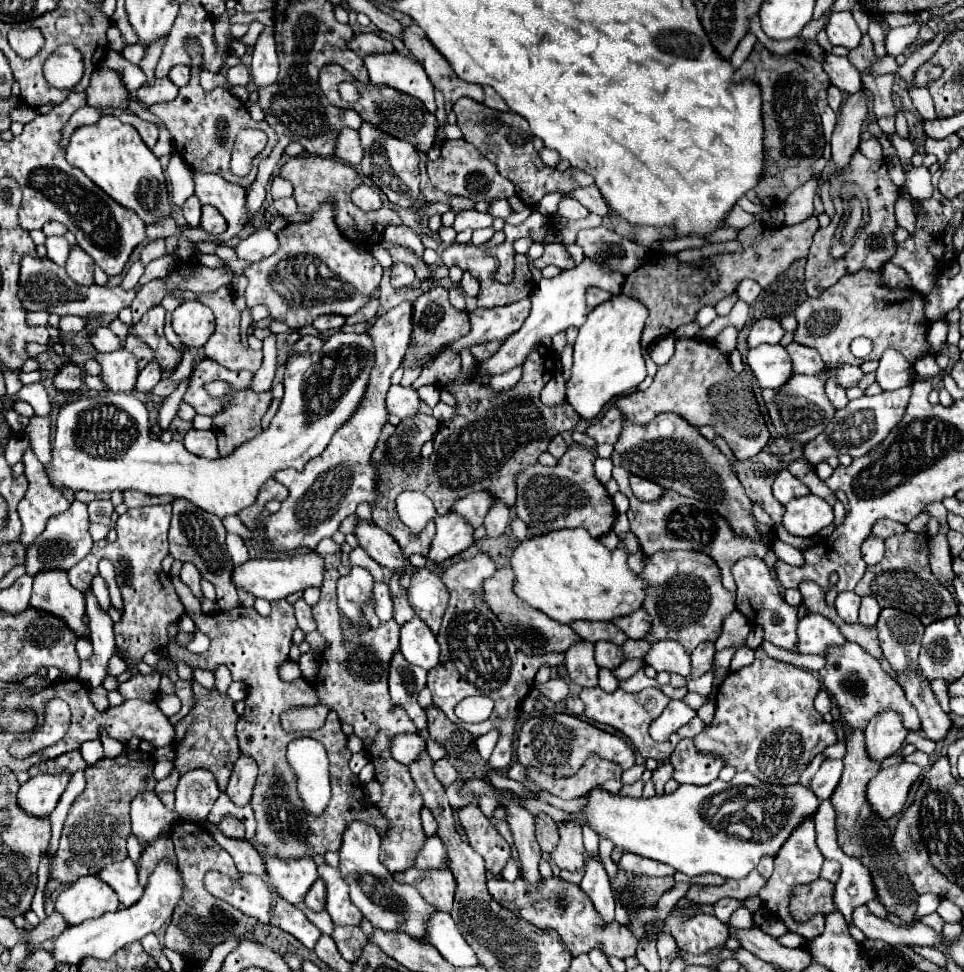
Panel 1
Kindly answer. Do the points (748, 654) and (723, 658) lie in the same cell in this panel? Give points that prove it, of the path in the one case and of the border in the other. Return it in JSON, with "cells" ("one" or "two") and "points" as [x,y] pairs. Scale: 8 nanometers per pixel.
{"cells":"two","points":[[730,671],[730,663],[735,653],[743,647],[748,647]]}

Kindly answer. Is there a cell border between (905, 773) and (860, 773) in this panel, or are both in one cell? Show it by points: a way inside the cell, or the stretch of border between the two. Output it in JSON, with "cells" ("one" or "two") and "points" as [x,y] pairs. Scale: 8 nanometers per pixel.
{"cells":"two","points":[[882,769],[867,783],[866,800],[871,809],[881,819],[886,820]]}

